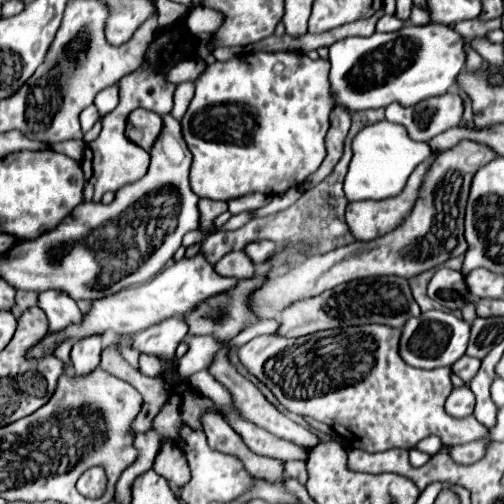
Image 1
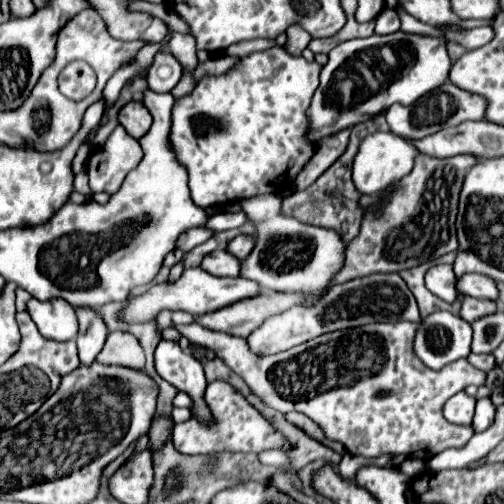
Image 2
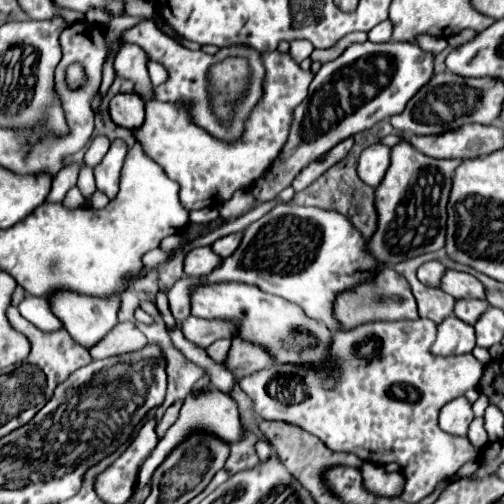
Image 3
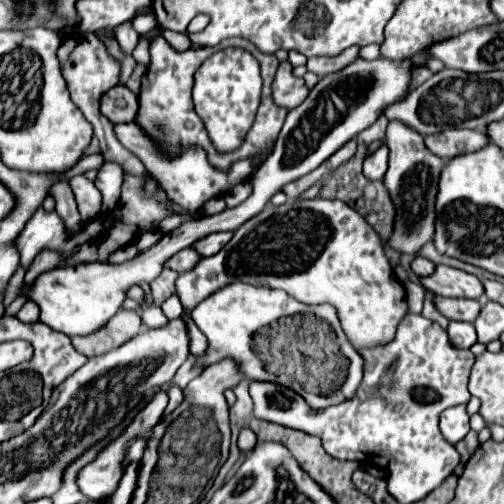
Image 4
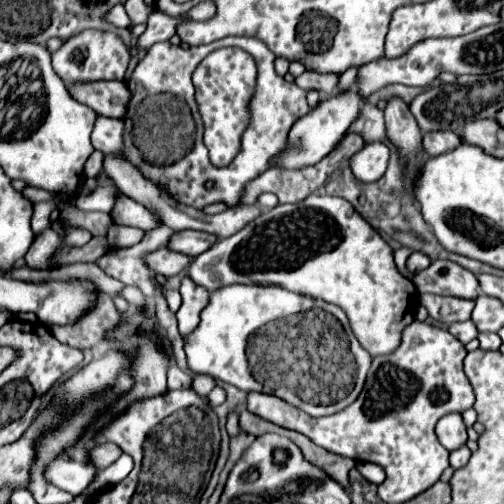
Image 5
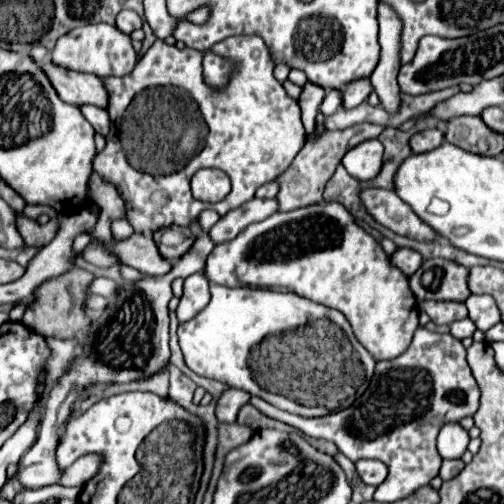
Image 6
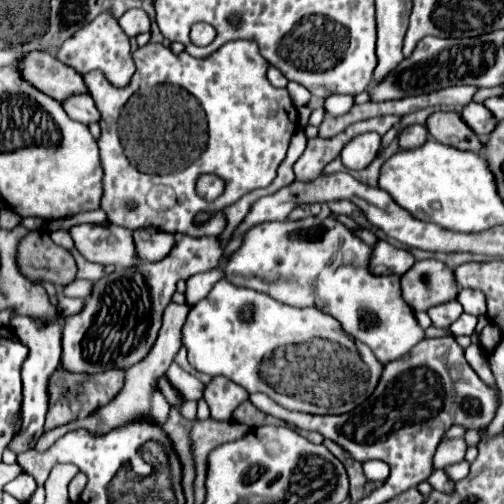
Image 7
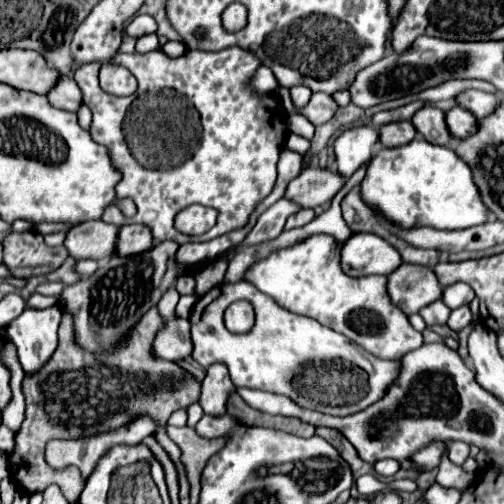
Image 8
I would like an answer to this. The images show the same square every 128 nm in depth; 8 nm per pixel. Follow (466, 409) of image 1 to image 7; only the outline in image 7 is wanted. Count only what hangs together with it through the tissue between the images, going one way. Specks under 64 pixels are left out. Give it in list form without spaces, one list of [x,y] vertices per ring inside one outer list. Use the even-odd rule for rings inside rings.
[[[454,438],[454,440],[442,440],[436,454],[434,454],[434,470],[444,468],[448,464],[462,462],[466,454],[466,442],[464,438]]]

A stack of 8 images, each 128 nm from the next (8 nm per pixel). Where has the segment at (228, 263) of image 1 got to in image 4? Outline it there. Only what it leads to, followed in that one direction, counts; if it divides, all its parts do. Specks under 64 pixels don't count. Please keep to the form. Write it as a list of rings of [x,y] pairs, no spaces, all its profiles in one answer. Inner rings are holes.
[[[184,248],[176,256],[172,256],[172,260],[168,260],[168,264],[164,268],[170,268],[170,270],[176,270],[176,272],[182,274],[182,272],[194,268],[198,260],[200,260],[198,252],[194,252],[192,248]]]

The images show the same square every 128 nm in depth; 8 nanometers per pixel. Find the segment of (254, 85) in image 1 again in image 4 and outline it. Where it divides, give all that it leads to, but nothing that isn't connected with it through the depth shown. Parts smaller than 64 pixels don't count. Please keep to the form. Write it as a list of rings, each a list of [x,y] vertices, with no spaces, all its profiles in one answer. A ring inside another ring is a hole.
[[[288,62],[280,64],[272,90],[274,90],[274,102],[286,108],[300,106],[304,102],[304,96],[308,96],[308,88],[304,80],[292,76],[292,66]],[[128,122],[128,124],[114,124],[114,134],[120,140],[120,144],[124,144],[124,148],[128,148],[132,154],[136,154],[140,160],[144,160],[144,166],[148,168],[148,172],[156,178],[156,182],[164,188],[164,192],[182,208],[196,212],[202,210],[202,206],[210,200],[210,198],[218,198],[228,194],[238,182],[246,180],[252,174],[252,160],[240,160],[236,162],[228,172],[220,172],[214,166],[208,164],[206,160],[206,152],[202,148],[190,148],[188,152],[184,152],[182,156],[164,156],[156,142],[148,140],[148,136],[144,136],[144,132],[138,128],[138,124]]]

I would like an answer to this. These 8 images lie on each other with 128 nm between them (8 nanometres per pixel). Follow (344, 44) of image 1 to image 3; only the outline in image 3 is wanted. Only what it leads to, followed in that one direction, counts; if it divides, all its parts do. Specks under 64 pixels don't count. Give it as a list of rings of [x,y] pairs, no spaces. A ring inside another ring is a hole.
[[[364,42],[364,44],[352,44],[340,58],[322,64],[322,68],[318,70],[318,74],[314,76],[314,80],[310,84],[308,96],[294,110],[292,130],[288,134],[288,140],[286,140],[280,156],[274,160],[274,166],[270,168],[270,172],[266,172],[250,188],[256,202],[274,200],[284,188],[288,188],[292,184],[294,176],[300,170],[304,170],[310,162],[324,156],[328,150],[332,150],[336,144],[340,144],[348,136],[364,132],[364,130],[372,128],[376,122],[402,112],[406,102],[432,78],[432,62],[434,62],[434,56],[420,50],[418,44],[408,44],[408,42],[372,44],[372,42]]]

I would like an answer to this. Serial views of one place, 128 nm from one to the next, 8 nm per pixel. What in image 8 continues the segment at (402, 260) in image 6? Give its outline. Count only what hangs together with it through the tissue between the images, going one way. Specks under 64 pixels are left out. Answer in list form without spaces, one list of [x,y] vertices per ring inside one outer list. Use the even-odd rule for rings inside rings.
[[[352,234],[340,250],[340,266],[348,276],[360,278],[370,274],[392,274],[402,264],[396,248],[376,234]]]

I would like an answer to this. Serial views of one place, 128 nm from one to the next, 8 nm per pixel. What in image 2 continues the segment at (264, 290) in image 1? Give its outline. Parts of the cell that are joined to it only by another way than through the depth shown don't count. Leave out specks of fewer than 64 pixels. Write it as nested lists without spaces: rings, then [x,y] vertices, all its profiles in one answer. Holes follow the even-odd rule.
[[[426,154],[416,156],[416,164],[414,164],[412,172],[408,172],[408,176],[404,176],[404,180],[396,180],[396,184],[392,184],[392,188],[384,190],[390,196],[388,206],[384,204],[384,208],[380,208],[378,214],[374,214],[374,212],[364,214],[362,230],[348,244],[346,264],[334,278],[334,284],[342,284],[342,282],[348,282],[348,280],[354,280],[360,276],[368,276],[374,272],[400,272],[406,268],[414,268],[430,258],[438,258],[448,252],[454,252],[458,248],[456,228],[454,228],[454,220],[456,220],[456,212],[458,212],[458,194],[460,194],[460,188],[464,182],[464,174],[474,164],[476,164],[476,158],[468,156],[468,154],[452,156],[452,158],[444,158],[444,160],[432,158]],[[264,292],[256,298],[240,300],[222,310],[208,312],[208,314],[196,318],[196,322],[214,332],[228,332],[232,336],[246,338],[268,316],[284,312],[284,310],[300,304],[300,300],[302,300],[302,296],[296,296],[296,294],[280,294],[280,292],[266,294]]]

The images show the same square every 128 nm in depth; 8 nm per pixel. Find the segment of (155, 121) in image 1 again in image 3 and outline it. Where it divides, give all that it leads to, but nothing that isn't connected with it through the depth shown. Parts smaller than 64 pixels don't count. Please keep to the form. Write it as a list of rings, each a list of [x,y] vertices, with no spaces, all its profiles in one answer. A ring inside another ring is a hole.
[[[120,92],[110,100],[110,118],[118,126],[134,130],[144,122],[144,102],[134,92],[132,94]]]

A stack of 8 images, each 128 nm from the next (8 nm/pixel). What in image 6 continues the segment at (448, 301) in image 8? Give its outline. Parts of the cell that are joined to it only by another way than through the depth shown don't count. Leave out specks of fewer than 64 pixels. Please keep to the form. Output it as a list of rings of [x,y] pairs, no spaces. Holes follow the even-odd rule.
[[[470,294],[464,304],[468,308],[470,320],[476,324],[478,330],[486,332],[490,326],[494,326],[494,324],[500,322],[500,312],[498,312],[498,306],[492,300],[492,296]]]

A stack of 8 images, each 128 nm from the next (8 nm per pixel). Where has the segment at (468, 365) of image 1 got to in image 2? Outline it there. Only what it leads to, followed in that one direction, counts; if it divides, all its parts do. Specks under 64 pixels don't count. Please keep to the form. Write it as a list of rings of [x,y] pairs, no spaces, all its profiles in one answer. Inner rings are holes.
[[[470,354],[468,362],[484,372],[490,372],[494,368],[494,356],[492,354]]]

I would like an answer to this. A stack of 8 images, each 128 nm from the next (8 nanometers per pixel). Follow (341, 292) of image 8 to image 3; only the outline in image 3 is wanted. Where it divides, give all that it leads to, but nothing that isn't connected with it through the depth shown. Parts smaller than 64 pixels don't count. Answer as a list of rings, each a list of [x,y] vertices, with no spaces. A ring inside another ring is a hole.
[[[278,204],[260,220],[252,222],[240,240],[240,248],[208,274],[200,278],[184,276],[170,290],[170,310],[178,322],[190,314],[190,294],[196,284],[218,284],[218,282],[244,282],[260,288],[262,292],[276,294],[290,302],[296,302],[310,318],[324,322],[332,334],[340,332],[340,322],[332,316],[332,304],[344,290],[352,290],[364,282],[372,282],[384,268],[368,250],[366,240],[352,228],[352,222],[340,212]]]

